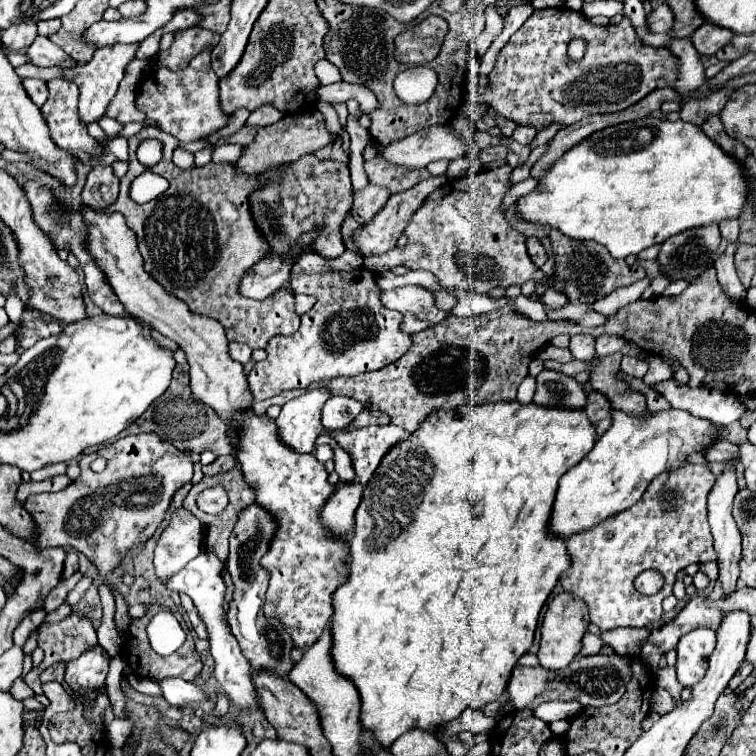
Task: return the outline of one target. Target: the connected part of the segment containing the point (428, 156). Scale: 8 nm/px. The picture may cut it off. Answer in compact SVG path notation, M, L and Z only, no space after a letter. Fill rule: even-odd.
M449 125L423 129L421 133L413 133L399 141L383 147L381 157L393 165L407 169L423 169L439 159L457 159L467 153L467 147L459 137L451 133Z

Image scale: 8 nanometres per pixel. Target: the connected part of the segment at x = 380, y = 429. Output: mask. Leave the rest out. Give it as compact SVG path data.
M371 425L351 431L333 431L329 435L351 455L357 481L365 485L387 449L409 433L397 425Z

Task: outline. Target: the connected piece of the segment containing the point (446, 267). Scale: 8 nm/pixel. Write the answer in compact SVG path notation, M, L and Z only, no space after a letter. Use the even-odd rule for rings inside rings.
M503 165L447 181L441 189L433 191L411 217L405 229L407 245L403 249L391 249L385 257L369 257L369 267L379 273L395 265L425 269L431 271L445 289L471 289L477 293L489 293L493 287L523 285L527 279L541 281L543 273L533 265L527 253L525 235L509 225L501 207L513 187L509 179L511 167Z

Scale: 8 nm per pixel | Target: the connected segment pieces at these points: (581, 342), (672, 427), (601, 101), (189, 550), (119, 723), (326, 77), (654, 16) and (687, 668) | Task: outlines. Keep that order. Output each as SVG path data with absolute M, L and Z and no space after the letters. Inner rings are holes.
M573 335L569 351L579 361L591 361L595 357L595 337L593 335Z
M611 409L611 427L597 439L595 447L571 467L561 479L551 513L551 531L571 537L581 529L601 523L605 517L621 513L635 505L647 491L647 485L663 471L675 471L687 463L691 453L705 453L725 431L709 419L701 419L681 409L667 409L649 415L631 415Z
M555 7L535 11L521 29L511 35L489 73L491 85L483 91L483 101L489 103L497 115L541 131L551 123L567 127L587 115L627 109L653 89L673 85L677 75L677 57L665 47L643 45L627 17L617 25L597 27L589 23L583 13ZM573 37L587 41L585 57L579 63L567 55L567 43Z
M183 507L173 509L169 525L157 539L155 547L157 577L163 579L181 571L203 549L205 541L203 541L201 521Z
M115 719L111 725L109 725L109 741L111 745L119 745L123 747L125 741L131 737L131 731L133 731L133 723L129 719Z
M321 59L319 63L315 63L315 74L320 85L329 85L329 83L337 83L341 79L339 69L335 65L331 65L327 59Z
M659 5L647 19L647 25L653 33L669 33L673 29L673 11L669 9L669 5Z
M695 629L681 637L677 645L677 681L681 685L695 685L709 667L709 655L717 643L713 629Z

